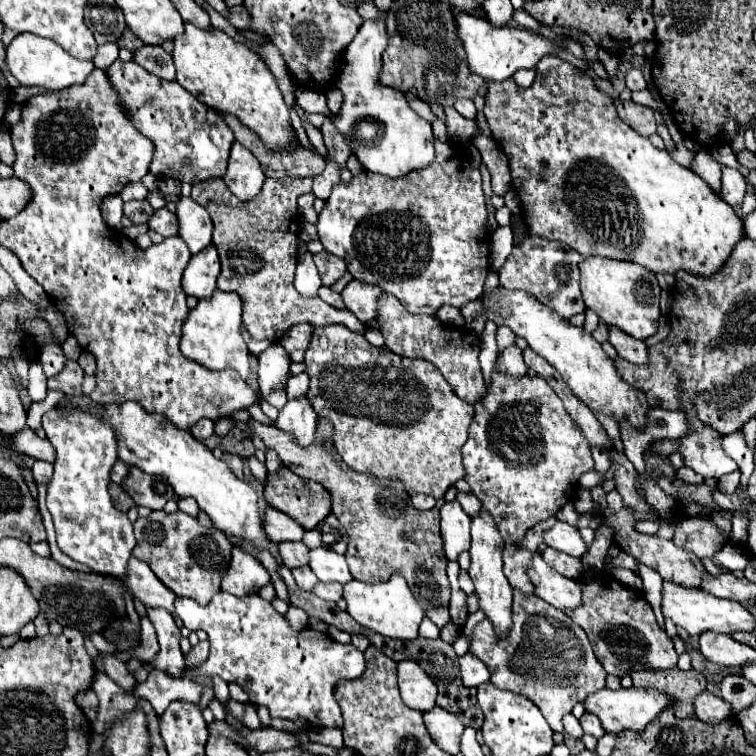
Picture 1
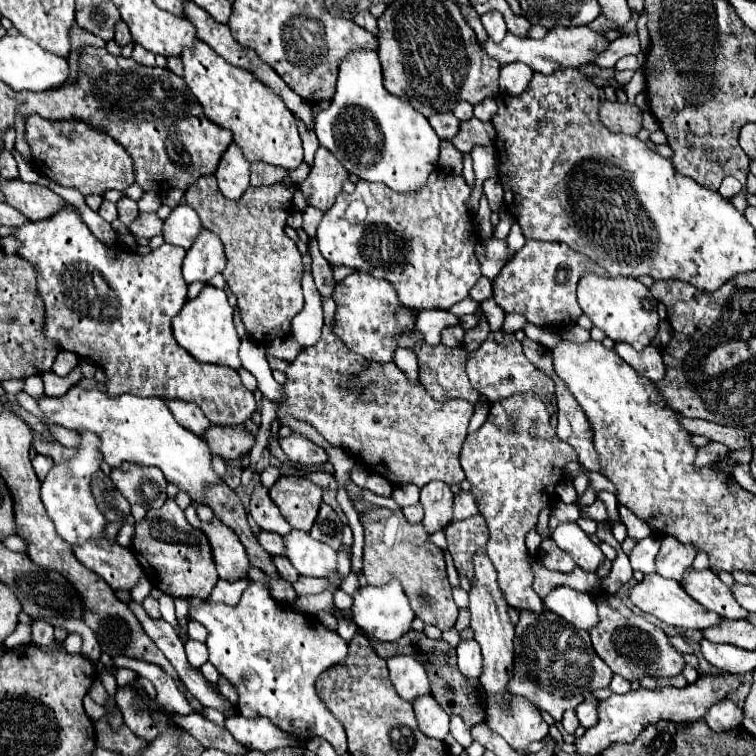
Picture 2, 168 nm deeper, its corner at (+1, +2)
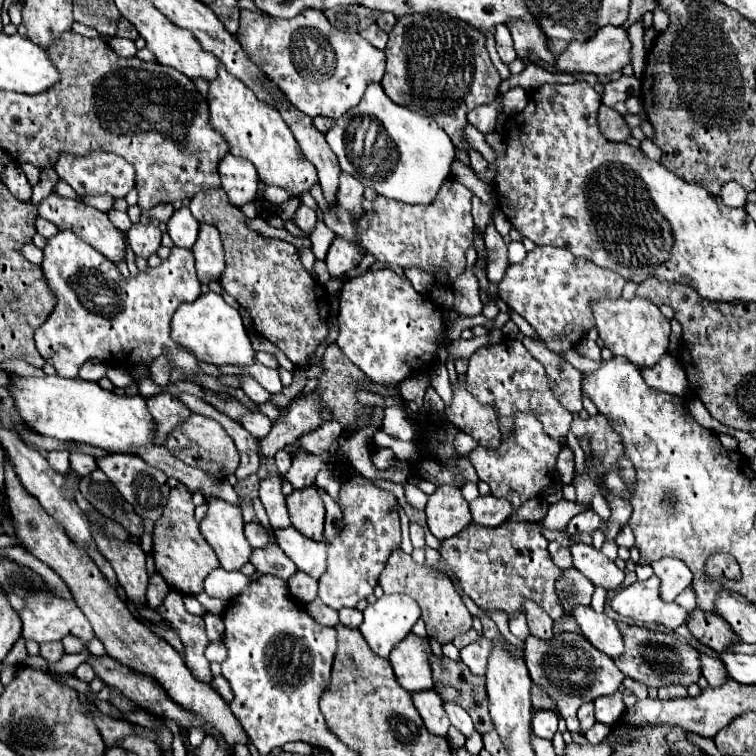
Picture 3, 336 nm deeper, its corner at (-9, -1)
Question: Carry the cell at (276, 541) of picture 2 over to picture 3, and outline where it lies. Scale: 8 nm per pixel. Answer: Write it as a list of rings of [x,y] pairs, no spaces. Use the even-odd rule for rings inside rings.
[[[258,521],[256,523],[246,523],[244,525],[244,535],[246,535],[246,539],[252,547],[266,547],[274,541],[274,537],[270,537]]]

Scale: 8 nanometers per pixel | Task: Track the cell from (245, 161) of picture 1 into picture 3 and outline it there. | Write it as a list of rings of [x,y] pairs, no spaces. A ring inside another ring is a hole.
[[[228,153],[218,163],[218,173],[222,179],[222,187],[228,193],[228,199],[236,207],[242,207],[244,203],[250,203],[256,199],[258,173],[250,161]]]

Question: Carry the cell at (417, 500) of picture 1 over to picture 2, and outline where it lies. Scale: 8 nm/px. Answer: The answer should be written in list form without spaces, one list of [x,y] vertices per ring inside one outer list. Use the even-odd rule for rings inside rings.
[[[418,502],[418,504],[414,504],[414,506],[404,508],[402,512],[404,512],[404,516],[406,516],[406,518],[408,518],[412,524],[422,522],[422,518],[424,518],[424,508],[422,508],[422,504],[420,504],[420,502]]]

